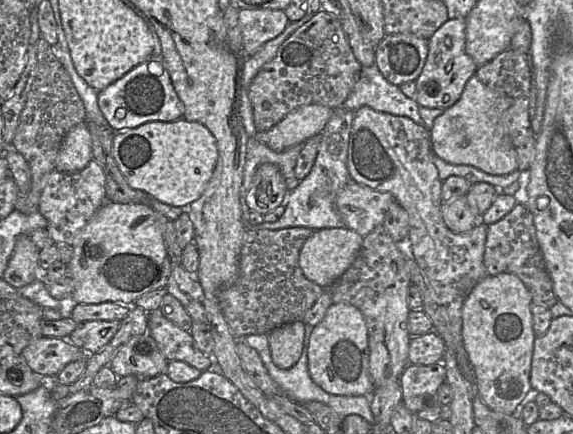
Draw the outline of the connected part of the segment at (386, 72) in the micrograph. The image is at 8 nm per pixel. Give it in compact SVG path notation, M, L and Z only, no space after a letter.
M386 34L375 47L375 63L385 79L400 86L407 81L416 81L426 62L428 49L428 40L413 34Z

